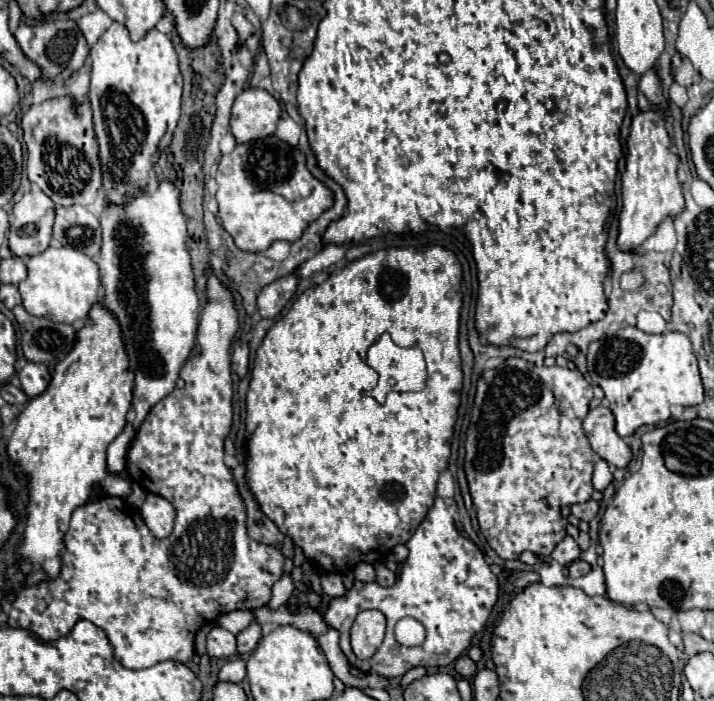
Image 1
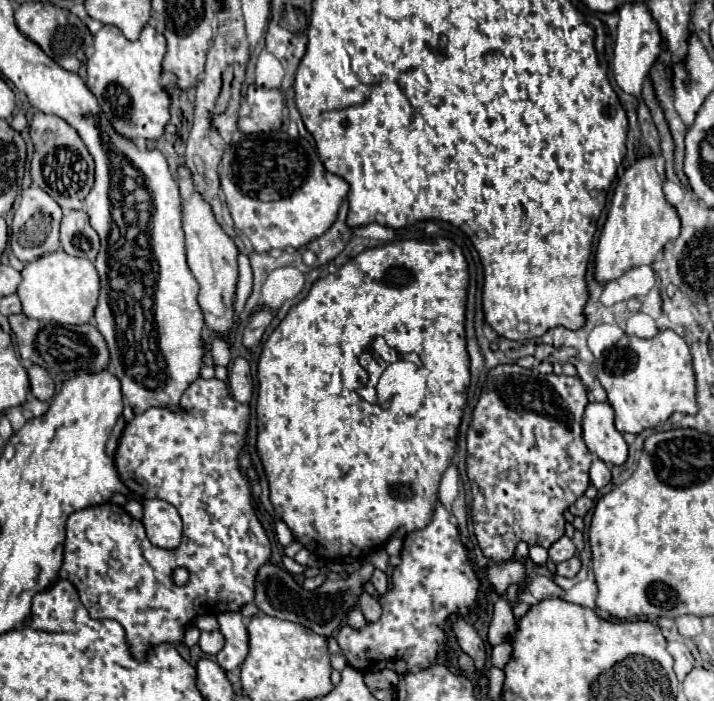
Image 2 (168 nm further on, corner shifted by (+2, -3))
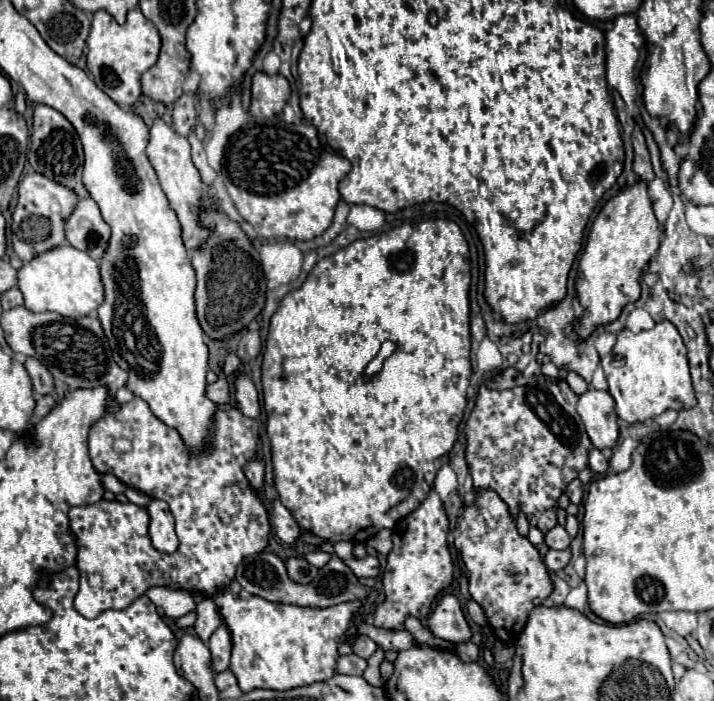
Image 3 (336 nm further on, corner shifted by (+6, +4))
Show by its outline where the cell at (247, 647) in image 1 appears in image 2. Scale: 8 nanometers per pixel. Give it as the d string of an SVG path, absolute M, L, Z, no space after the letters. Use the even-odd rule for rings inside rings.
M239 611L219 613L217 621L219 621L219 631L225 637L225 645L215 655L215 659L225 671L235 671L235 669L239 669L239 665L243 663L243 659L247 657L247 651L249 651L247 627L245 627L243 615Z

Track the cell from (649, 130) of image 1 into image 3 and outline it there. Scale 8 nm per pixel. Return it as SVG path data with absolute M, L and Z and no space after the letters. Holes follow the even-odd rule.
M635 180L635 184L621 188L611 200L605 202L591 226L575 278L579 302L585 308L581 326L577 330L579 338L587 338L599 324L613 322L625 304L639 298L641 288L637 280L643 266L647 266L649 258L657 252L659 240L661 224L655 218L653 202L643 180Z

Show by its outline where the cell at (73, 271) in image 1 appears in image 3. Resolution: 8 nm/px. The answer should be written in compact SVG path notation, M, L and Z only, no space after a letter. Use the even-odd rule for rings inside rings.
M69 244L41 252L25 262L17 272L17 286L25 296L25 308L31 312L57 312L65 318L79 318L91 314L103 302L103 284L97 262Z

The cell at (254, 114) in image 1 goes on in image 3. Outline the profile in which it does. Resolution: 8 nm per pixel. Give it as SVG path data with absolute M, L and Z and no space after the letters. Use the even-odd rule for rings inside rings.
M257 72L251 80L251 106L249 116L253 118L273 118L277 116L289 100L289 82L287 78L265 72Z

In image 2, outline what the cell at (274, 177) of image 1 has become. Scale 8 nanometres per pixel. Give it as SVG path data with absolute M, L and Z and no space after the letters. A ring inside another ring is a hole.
M279 131L243 137L231 145L223 155L219 177L235 227L245 233L257 253L287 247L299 249L319 239L335 223L339 205L349 191L343 177L323 167L307 139L289 139Z

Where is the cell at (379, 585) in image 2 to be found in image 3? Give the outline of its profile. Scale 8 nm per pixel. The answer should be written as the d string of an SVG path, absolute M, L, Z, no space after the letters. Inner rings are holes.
M347 542L335 544L335 554L339 554L339 558L343 558L343 562L347 562L351 566L351 570L359 578L377 578L377 574L379 574L379 562L377 562L375 556L365 556L361 560L355 560L355 558L351 558L351 544L347 544ZM337 546L345 546L347 550L339 552Z

